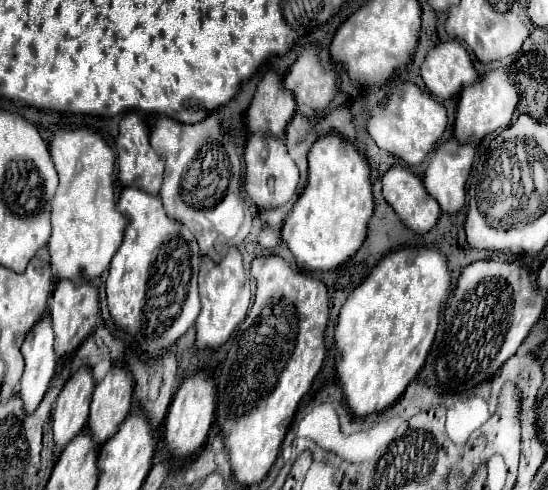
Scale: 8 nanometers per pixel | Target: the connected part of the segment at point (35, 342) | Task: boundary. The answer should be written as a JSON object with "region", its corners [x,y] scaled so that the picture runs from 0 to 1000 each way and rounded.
{"region":[[[88,641],[47,686],[36,714],[47,735],[47,751],[36,776],[36,816],[44,824],[44,841],[58,845],[77,820],[102,759],[99,678]]]}

